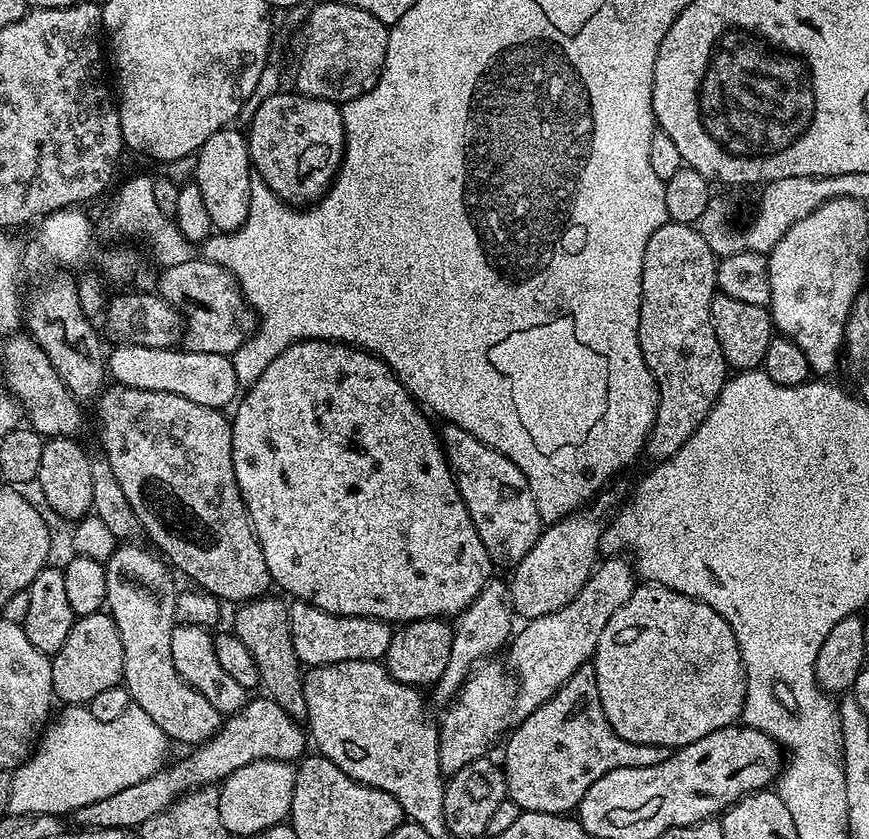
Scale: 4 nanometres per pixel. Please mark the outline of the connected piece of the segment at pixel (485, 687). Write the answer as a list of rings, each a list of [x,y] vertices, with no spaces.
[[[493,658],[472,671],[471,676],[464,681],[464,685],[447,705],[449,708],[444,721],[439,721],[438,762],[445,777],[450,777],[458,770],[462,770],[462,766],[481,759],[487,753],[484,751],[500,735],[505,735],[509,727],[508,719],[513,719],[518,680],[501,661],[501,665],[498,661],[499,659]]]

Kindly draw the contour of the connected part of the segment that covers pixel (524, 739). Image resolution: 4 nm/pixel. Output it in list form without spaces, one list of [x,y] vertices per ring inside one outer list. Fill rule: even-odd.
[[[591,662],[582,665],[553,697],[516,725],[518,725],[516,729],[515,727],[511,729],[512,737],[510,737],[511,732],[507,737],[509,740],[504,748],[502,767],[504,781],[508,787],[507,799],[513,800],[521,812],[541,812],[555,816],[571,813],[579,809],[586,790],[590,790],[590,786],[594,786],[598,778],[610,774],[610,770],[658,766],[658,762],[670,758],[673,754],[671,748],[626,742],[626,738],[622,738],[612,729],[602,710],[602,702],[598,698],[596,671]]]

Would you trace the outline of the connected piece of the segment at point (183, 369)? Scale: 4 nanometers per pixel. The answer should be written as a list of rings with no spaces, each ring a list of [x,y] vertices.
[[[124,342],[116,346],[113,352],[111,349],[107,353],[106,368],[117,384],[138,390],[162,390],[178,394],[182,398],[190,398],[190,402],[198,402],[198,406],[224,410],[238,396],[234,366],[231,359],[222,354],[190,352],[176,348],[147,348],[141,344]]]

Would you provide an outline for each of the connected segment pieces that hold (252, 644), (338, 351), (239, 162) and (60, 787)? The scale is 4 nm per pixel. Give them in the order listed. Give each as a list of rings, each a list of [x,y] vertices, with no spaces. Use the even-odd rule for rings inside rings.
[[[265,594],[256,600],[241,603],[237,608],[240,609],[236,612],[234,631],[238,638],[242,638],[246,650],[250,650],[254,658],[260,675],[259,687],[264,688],[263,695],[278,706],[282,706],[282,710],[286,710],[290,718],[301,722],[307,721],[302,665],[294,654],[294,642],[288,621],[289,605],[275,600],[272,594]]]
[[[300,340],[282,350],[282,354],[278,354],[278,358],[262,370],[258,382],[247,385],[245,392],[248,393],[245,396],[243,393],[235,405],[236,413],[230,416],[234,478],[248,508],[252,529],[262,546],[266,570],[270,570],[277,589],[280,587],[282,591],[296,596],[292,598],[297,601],[313,604],[315,608],[335,616],[372,616],[385,622],[455,618],[470,606],[470,602],[474,602],[474,598],[478,598],[493,575],[492,559],[488,557],[486,546],[482,546],[482,538],[478,538],[478,530],[474,530],[470,510],[466,510],[466,502],[462,502],[462,494],[452,476],[452,467],[444,457],[444,445],[440,442],[437,429],[432,429],[428,421],[429,413],[412,399],[399,378],[379,356],[335,340]]]
[[[229,126],[210,134],[200,151],[194,156],[194,182],[198,190],[202,190],[202,202],[206,202],[206,211],[210,213],[210,222],[216,232],[233,232],[246,222],[246,214],[250,214],[250,190],[254,183],[254,169],[248,158],[248,142],[243,131],[235,132]]]
[[[68,706],[63,710],[65,712],[60,717],[57,715],[45,727],[32,755],[11,773],[8,782],[8,812],[63,817],[76,808],[90,806],[90,802],[110,798],[110,794],[118,794],[118,790],[126,790],[126,786],[134,786],[134,782],[142,782],[165,767],[169,759],[170,741],[166,733],[154,726],[146,710],[130,707],[126,714],[114,718],[114,722],[98,722],[98,718],[94,718],[94,714],[90,714],[84,706]]]

